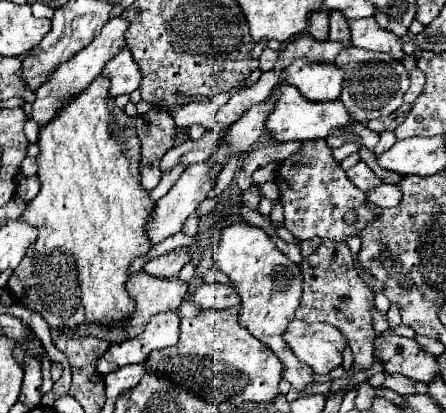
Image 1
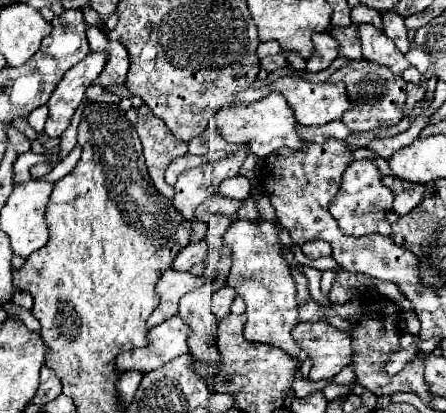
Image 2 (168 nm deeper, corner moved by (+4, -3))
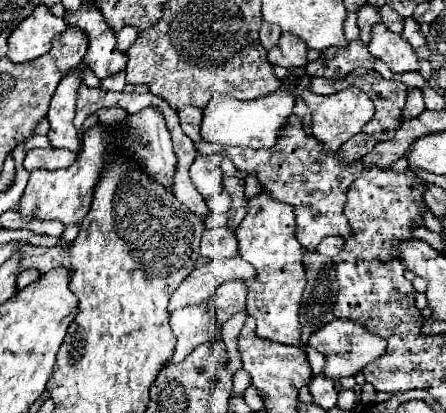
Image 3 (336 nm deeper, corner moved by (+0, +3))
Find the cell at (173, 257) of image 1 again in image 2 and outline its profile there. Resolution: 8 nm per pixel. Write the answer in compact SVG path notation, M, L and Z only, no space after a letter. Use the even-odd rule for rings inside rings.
M199 240L199 242L193 242L193 244L185 246L185 248L175 256L173 270L187 272L191 266L203 262L205 256L207 256L207 252L209 252L209 244L207 244L207 240Z

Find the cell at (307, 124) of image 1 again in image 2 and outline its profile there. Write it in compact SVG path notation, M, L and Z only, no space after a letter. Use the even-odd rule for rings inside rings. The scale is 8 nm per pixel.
M271 92L265 100L259 102L235 102L227 108L221 108L215 114L215 130L231 144L247 144L249 150L257 156L257 158L265 158L269 156L273 150L279 150L283 146L295 150L305 146L307 142L303 142L297 132L295 132L295 114L291 110L291 106L287 106L287 100L277 94Z

